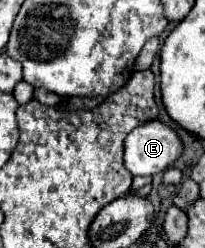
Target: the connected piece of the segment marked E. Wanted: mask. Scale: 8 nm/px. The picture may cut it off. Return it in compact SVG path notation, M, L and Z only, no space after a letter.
M148 121L126 137L124 165L132 175L160 175L182 155L180 135L162 121Z

